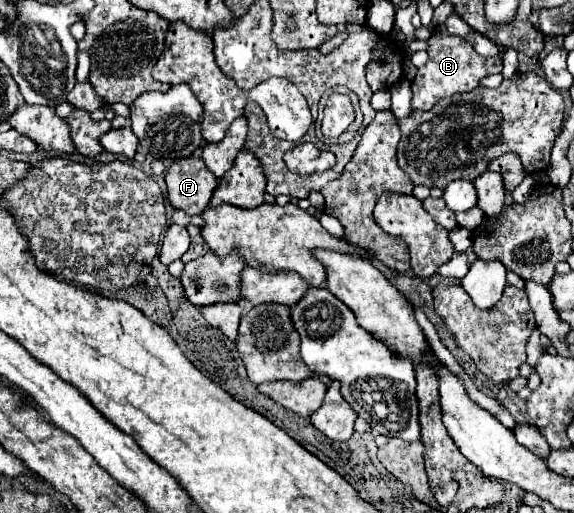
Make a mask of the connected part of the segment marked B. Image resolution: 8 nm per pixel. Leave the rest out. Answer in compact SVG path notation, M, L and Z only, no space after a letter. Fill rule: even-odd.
M446 25L434 27L432 37L428 43L428 61L422 65L412 81L412 109L418 111L430 111L440 99L452 97L454 93L468 93L474 91L482 77L500 73L502 71L502 57L480 57L468 41L464 41L458 35L452 35L446 31Z

